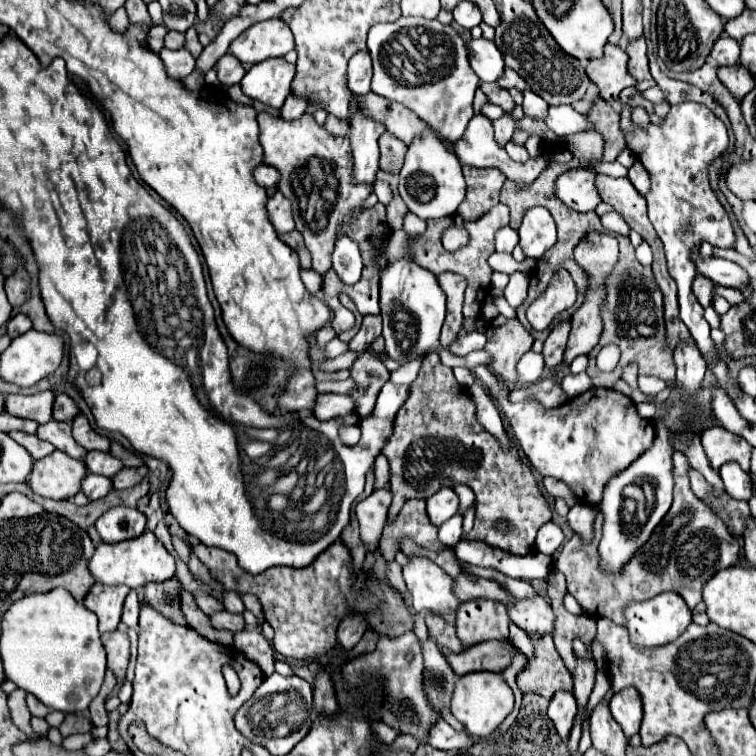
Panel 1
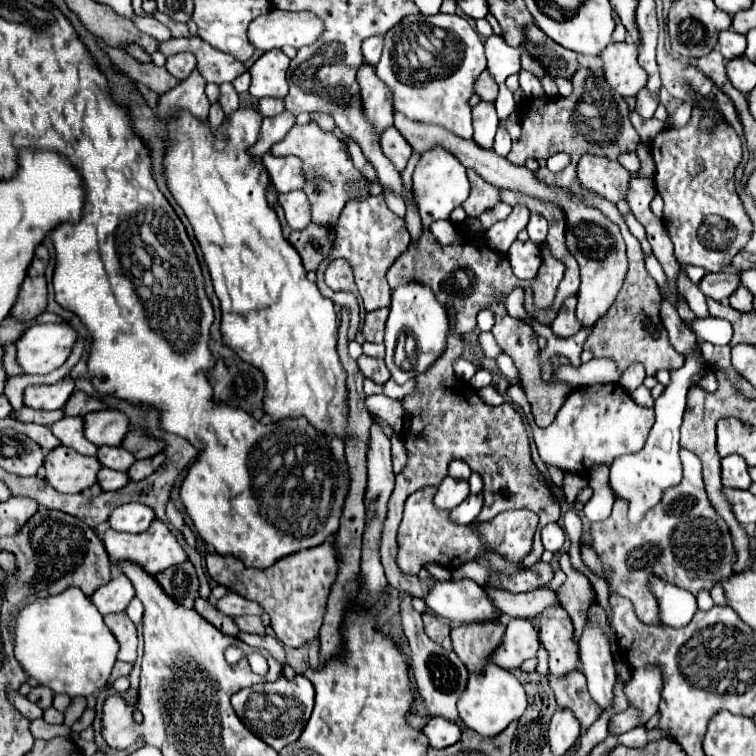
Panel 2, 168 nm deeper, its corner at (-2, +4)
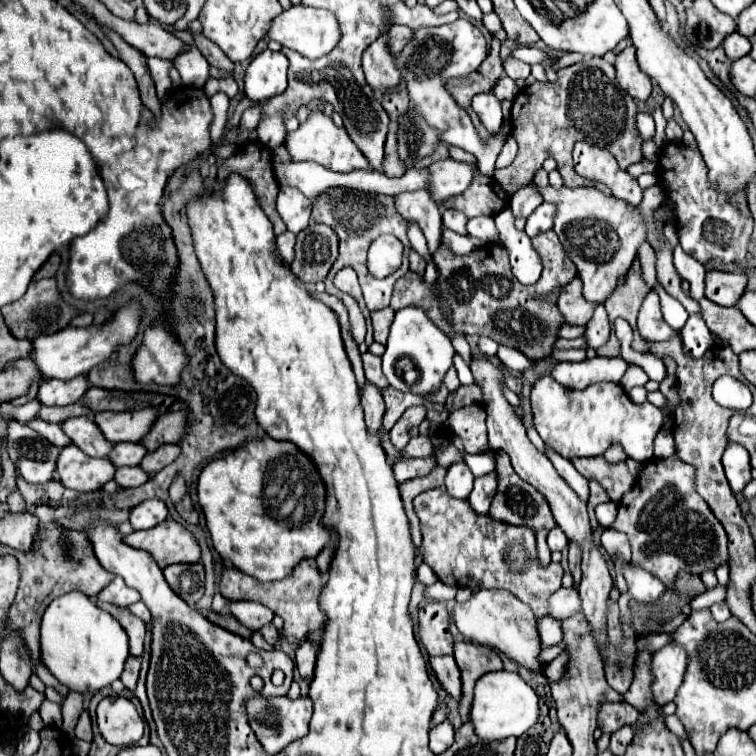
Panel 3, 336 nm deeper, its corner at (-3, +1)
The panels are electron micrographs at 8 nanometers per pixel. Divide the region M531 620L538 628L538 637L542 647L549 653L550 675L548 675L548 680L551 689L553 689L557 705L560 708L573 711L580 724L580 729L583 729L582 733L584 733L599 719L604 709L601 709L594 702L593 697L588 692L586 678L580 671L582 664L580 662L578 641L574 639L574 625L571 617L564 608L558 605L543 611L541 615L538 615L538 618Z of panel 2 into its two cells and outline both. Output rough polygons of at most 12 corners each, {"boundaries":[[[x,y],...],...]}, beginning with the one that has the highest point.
{"boundaries":[[[558,605],[531,620],[550,675],[580,671],[569,613]],[[581,671],[548,675],[557,705],[573,711],[582,733],[604,712]]]}

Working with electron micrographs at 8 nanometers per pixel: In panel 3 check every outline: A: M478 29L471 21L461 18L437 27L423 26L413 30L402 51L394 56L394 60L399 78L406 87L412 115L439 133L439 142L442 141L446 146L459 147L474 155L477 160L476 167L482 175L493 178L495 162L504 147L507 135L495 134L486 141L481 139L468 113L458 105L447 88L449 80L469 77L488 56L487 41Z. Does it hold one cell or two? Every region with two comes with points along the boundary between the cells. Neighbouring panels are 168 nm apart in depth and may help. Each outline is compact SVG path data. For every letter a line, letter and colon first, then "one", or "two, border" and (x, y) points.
A: one

